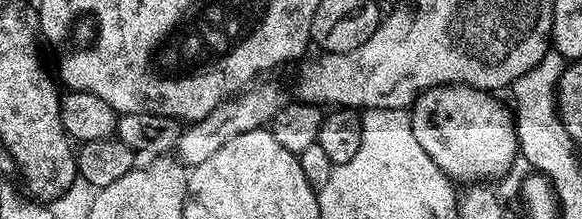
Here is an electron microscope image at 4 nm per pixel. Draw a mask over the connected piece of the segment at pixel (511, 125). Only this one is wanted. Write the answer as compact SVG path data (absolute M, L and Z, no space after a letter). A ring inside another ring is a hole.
M439 85L421 93L410 106L414 139L418 139L422 151L438 163L438 167L453 183L484 183L493 177L501 178L518 156L518 136L516 118L513 110L508 109L487 89L475 89L469 85Z

